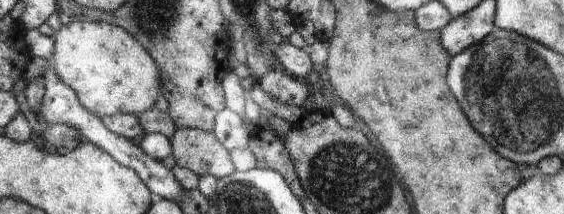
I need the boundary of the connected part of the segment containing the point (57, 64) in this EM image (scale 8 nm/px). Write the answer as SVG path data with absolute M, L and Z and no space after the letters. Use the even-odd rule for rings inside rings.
M78 16L74 22L62 25L55 33L55 47L52 61L56 74L74 92L80 104L96 116L112 117L119 113L136 115L137 117L154 107L156 97L161 94L162 76L160 68L150 54L136 42L132 34L118 25L109 25L107 22L96 22Z

